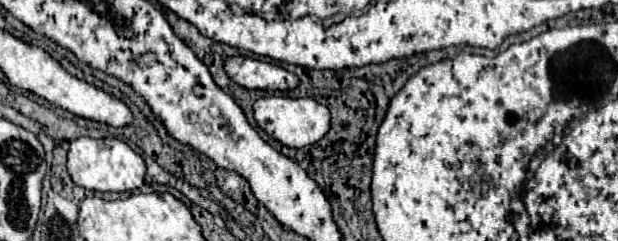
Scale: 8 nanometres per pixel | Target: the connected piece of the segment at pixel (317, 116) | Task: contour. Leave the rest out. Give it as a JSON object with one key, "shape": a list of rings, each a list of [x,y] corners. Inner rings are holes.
{"shape":[[[273,95],[273,97],[261,97],[253,103],[253,117],[257,125],[273,139],[277,139],[281,145],[287,147],[307,147],[317,143],[327,131],[329,131],[329,109],[315,99],[309,97],[285,97],[285,95]]]}

